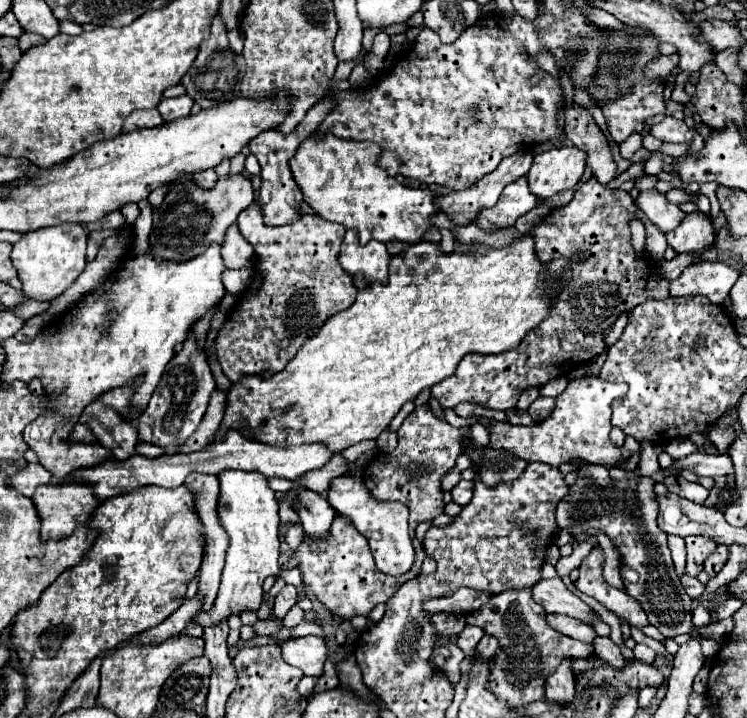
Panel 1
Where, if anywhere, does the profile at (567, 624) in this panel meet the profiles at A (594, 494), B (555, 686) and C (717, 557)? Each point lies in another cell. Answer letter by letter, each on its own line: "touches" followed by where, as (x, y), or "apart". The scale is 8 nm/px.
A: apart
B: apart
C: apart

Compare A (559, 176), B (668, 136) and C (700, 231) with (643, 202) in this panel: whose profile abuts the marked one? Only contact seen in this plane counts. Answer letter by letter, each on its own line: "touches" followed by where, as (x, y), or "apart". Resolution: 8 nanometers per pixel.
A: apart
B: apart
C: touches (677, 225)

